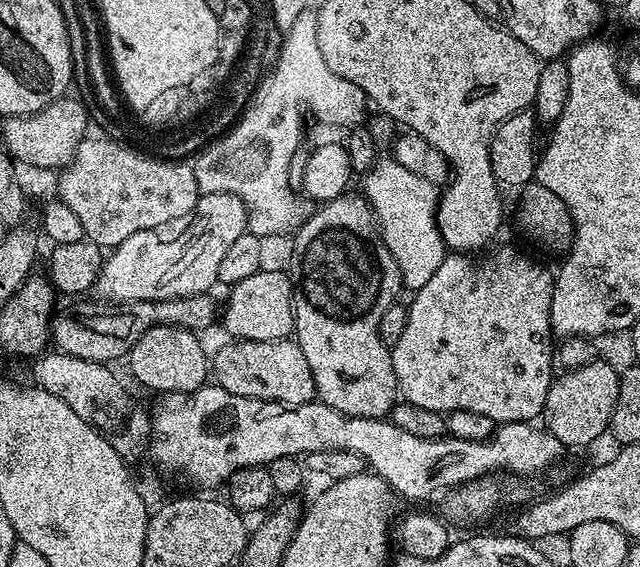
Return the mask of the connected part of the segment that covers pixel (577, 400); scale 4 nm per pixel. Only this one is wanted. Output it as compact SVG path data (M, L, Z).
M595 360L575 370L559 373L550 383L544 411L545 429L556 436L564 448L592 445L610 429L618 395L618 376L619 371L603 360Z

